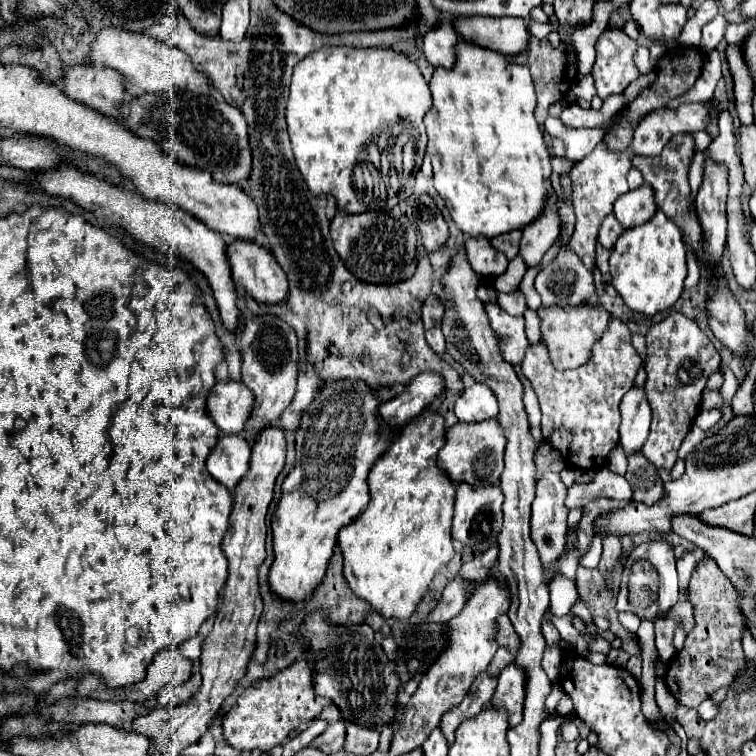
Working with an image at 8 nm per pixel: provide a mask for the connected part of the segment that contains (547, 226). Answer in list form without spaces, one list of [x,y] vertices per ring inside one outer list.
[[[552,191],[546,199],[546,205],[538,219],[524,227],[520,255],[524,257],[526,265],[538,265],[542,255],[552,247],[560,233],[560,219],[558,219],[558,195]]]

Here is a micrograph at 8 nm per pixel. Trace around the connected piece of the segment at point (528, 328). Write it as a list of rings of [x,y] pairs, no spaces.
[[[527,309],[524,314],[525,331],[530,345],[537,344],[541,340],[540,318],[537,311]]]

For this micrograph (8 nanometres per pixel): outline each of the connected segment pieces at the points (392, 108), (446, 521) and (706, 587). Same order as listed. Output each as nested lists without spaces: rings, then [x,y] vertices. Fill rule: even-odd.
[[[328,47],[304,57],[292,75],[290,99],[286,105],[286,123],[292,141],[292,151],[296,157],[296,165],[308,183],[310,191],[316,195],[332,193],[336,197],[338,209],[344,213],[360,213],[372,209],[380,209],[380,197],[372,197],[366,205],[358,199],[354,185],[354,165],[358,161],[358,149],[364,147],[370,139],[382,133],[388,125],[398,121],[412,123],[414,127],[422,127],[422,117],[432,105],[432,93],[422,77],[422,71],[414,59],[404,53],[396,53],[386,47]]]
[[[424,409],[370,469],[370,503],[366,511],[338,533],[348,585],[384,617],[408,619],[432,583],[434,573],[454,557],[450,525],[456,487],[436,465],[436,455],[444,443],[444,417]]]
[[[704,557],[704,561],[698,563],[690,579],[688,593],[690,603],[694,605],[696,623],[688,633],[684,647],[676,655],[676,663],[672,663],[672,667],[678,703],[698,707],[720,687],[730,687],[744,673],[746,657],[742,651],[742,633],[744,629],[748,629],[748,623],[740,609],[742,595],[736,591],[732,581],[720,571],[714,559]]]

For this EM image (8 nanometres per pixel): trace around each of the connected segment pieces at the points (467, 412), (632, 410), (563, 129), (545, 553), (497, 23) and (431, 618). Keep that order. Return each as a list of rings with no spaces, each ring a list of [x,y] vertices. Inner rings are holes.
[[[474,383],[456,399],[454,413],[458,421],[484,421],[498,415],[496,395],[484,383]]]
[[[632,387],[624,395],[624,399],[620,403],[620,413],[622,413],[620,445],[624,447],[626,455],[640,453],[644,441],[648,439],[650,417],[652,417],[648,401],[644,399],[642,387]]]
[[[546,117],[544,127],[550,133],[552,139],[560,139],[564,145],[564,159],[566,161],[580,161],[584,159],[584,155],[590,155],[594,151],[594,147],[602,141],[602,135],[606,129],[610,129],[614,125],[614,119],[598,129],[574,129],[562,123],[560,117]]]
[[[546,471],[536,483],[536,499],[532,503],[532,541],[537,547],[544,567],[554,561],[564,550],[566,531],[568,531],[568,507],[566,507],[566,491],[568,487],[562,483],[558,473]]]
[[[470,17],[470,19],[452,19],[456,31],[462,33],[462,37],[470,43],[478,43],[480,47],[488,47],[488,49],[496,49],[504,55],[520,55],[524,53],[524,49],[528,47],[530,39],[532,39],[532,33],[528,29],[528,25],[518,19],[518,17],[500,17],[500,19],[494,19],[494,17]]]
[[[458,577],[450,585],[446,585],[436,609],[428,615],[428,623],[446,623],[454,615],[458,615],[470,589],[472,589],[472,585]]]

